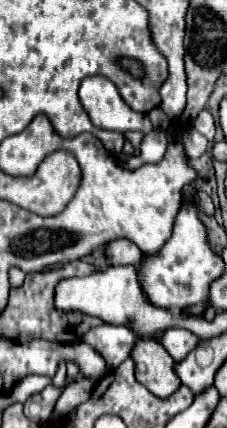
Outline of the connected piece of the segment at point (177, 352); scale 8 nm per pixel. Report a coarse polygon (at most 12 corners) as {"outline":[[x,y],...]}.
{"outline":[[166,330],[158,342],[182,360],[198,338],[188,330]]}

